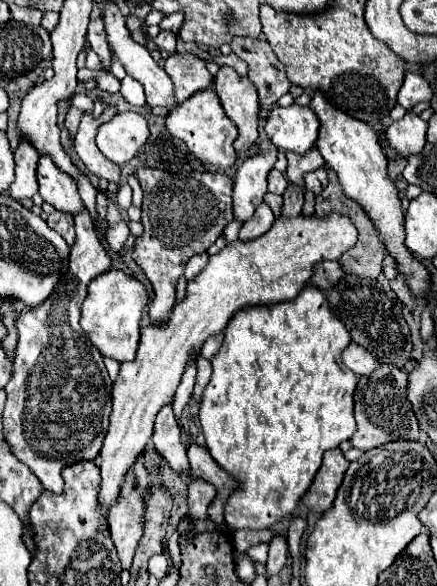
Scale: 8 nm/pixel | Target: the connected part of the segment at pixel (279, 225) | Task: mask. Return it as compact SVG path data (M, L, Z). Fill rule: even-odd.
M330 213L326 217L316 215L298 215L298 217L280 217L274 221L272 229L264 233L262 237L256 237L256 241L234 241L228 243L218 255L212 255L206 269L196 275L192 281L188 281L186 299L178 303L172 311L172 317L164 325L146 325L140 335L140 345L136 351L136 357L132 361L120 363L118 377L112 385L112 413L110 413L110 429L106 433L104 445L100 449L100 469L102 469L102 491L100 491L100 507L108 511L108 507L116 501L120 487L124 483L124 473L136 463L136 459L146 449L146 443L150 441L154 433L154 417L156 413L172 403L176 387L182 379L184 367L192 355L194 349L200 349L204 341L210 335L216 335L224 331L230 317L248 305L268 305L268 303L280 303L294 299L310 281L310 275L314 267L326 259L340 259L352 245L358 241L358 229L352 225L348 217L342 213Z

